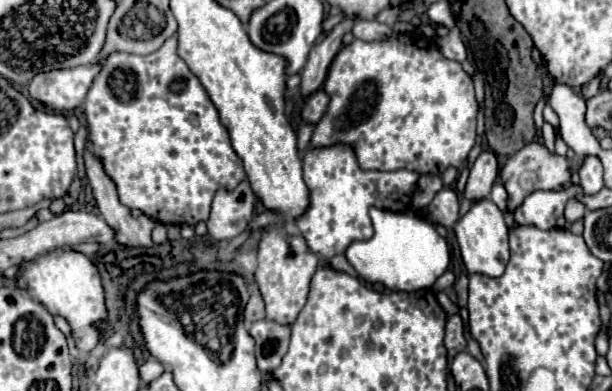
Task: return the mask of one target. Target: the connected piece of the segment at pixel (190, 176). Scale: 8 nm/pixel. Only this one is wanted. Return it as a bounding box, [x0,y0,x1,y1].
[84,37,246,225]

